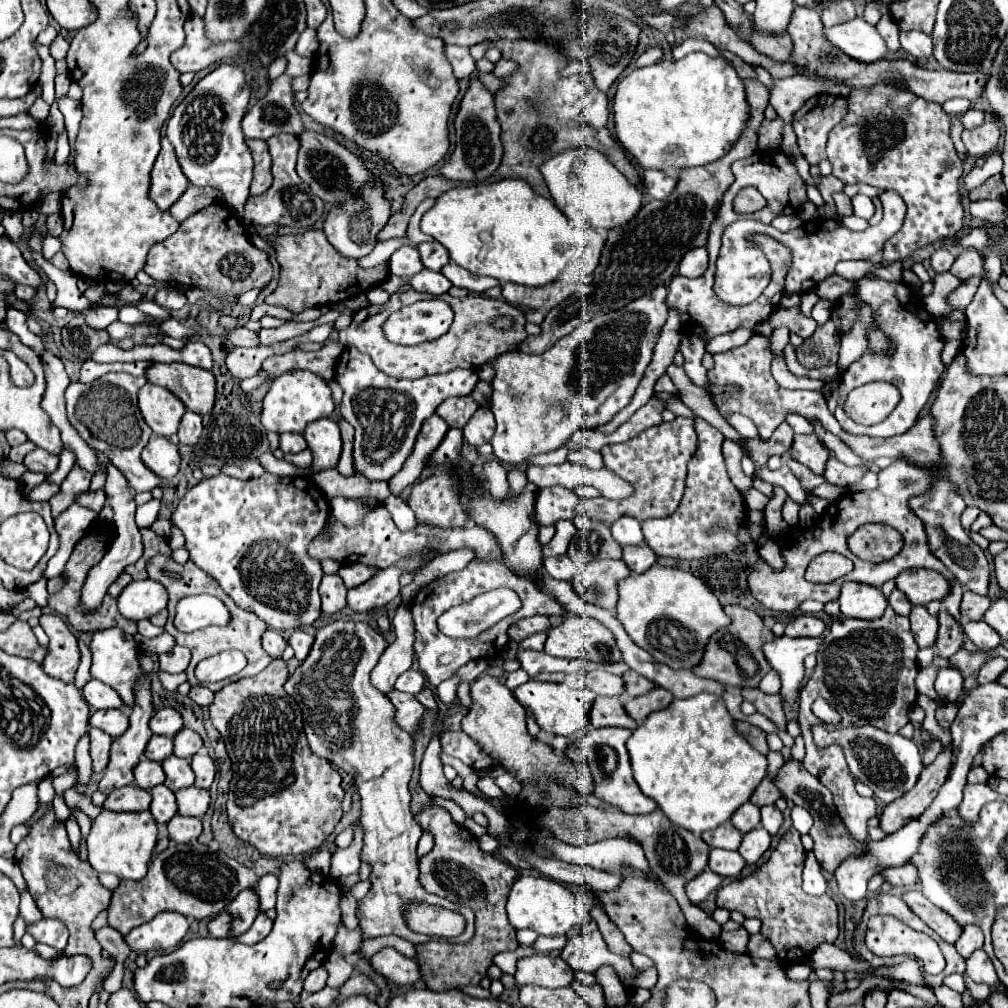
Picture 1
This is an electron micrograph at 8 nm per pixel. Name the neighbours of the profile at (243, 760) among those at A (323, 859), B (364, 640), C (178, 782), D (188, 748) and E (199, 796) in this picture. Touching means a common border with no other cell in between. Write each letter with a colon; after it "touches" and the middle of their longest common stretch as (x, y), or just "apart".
A: touches (311, 851)
B: touches (304, 730)
C: apart
D: apart
E: apart

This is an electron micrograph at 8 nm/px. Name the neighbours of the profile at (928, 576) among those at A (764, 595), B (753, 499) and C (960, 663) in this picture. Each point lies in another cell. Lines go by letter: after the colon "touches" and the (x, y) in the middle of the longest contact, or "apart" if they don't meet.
A: touches (920, 567)
B: apart
C: apart

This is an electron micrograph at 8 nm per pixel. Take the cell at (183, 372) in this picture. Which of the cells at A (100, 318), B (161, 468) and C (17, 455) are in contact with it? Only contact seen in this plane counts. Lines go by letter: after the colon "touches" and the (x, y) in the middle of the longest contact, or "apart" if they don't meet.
A: apart
B: apart
C: apart

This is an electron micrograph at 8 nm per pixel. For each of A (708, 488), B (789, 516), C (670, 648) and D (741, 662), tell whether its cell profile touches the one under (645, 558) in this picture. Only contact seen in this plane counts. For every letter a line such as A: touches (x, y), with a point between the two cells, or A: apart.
A: touches (651, 549)
B: apart
C: touches (641, 572)
D: apart

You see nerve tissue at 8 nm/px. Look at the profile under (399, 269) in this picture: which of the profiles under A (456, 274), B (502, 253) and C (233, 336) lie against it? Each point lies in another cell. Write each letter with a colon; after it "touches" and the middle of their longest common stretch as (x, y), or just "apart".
A: apart
B: touches (419, 257)
C: apart

